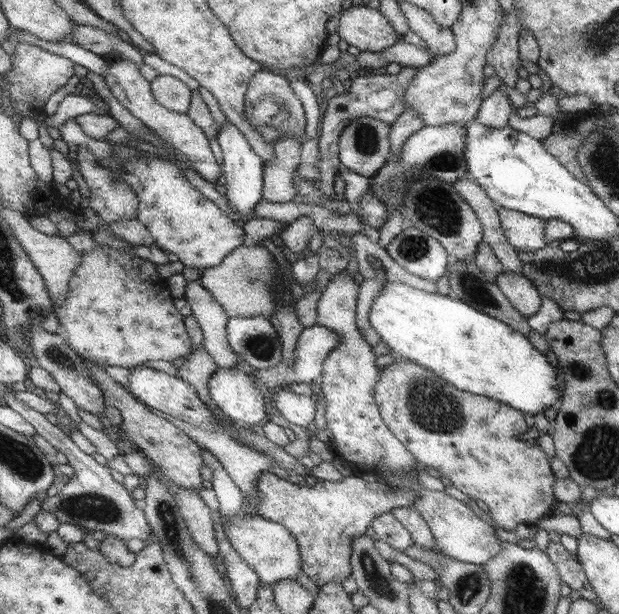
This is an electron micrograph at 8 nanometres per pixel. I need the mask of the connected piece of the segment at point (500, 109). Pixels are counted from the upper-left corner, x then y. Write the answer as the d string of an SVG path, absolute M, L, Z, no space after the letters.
M495 89L492 94L483 99L483 105L476 114L476 121L492 129L502 129L510 121L512 101L508 91Z

